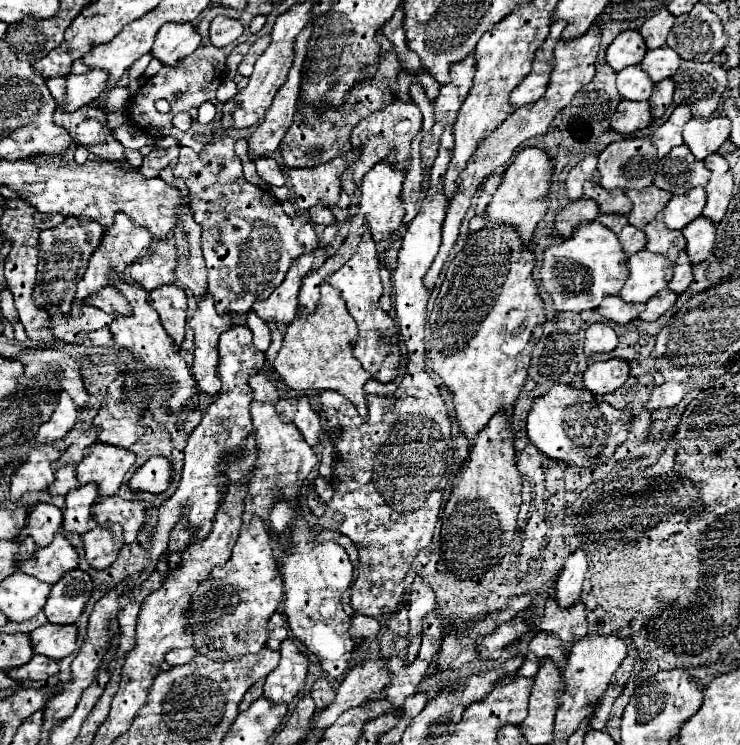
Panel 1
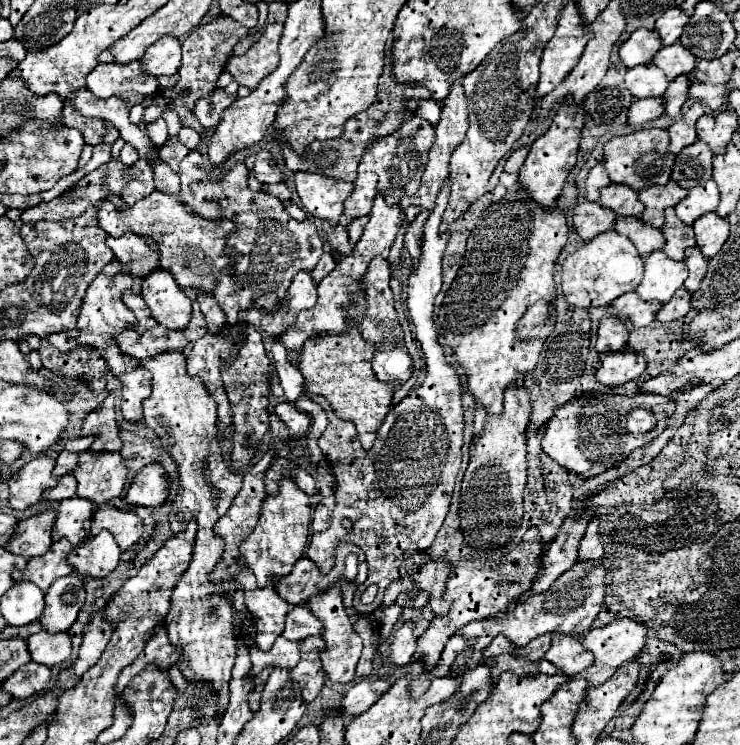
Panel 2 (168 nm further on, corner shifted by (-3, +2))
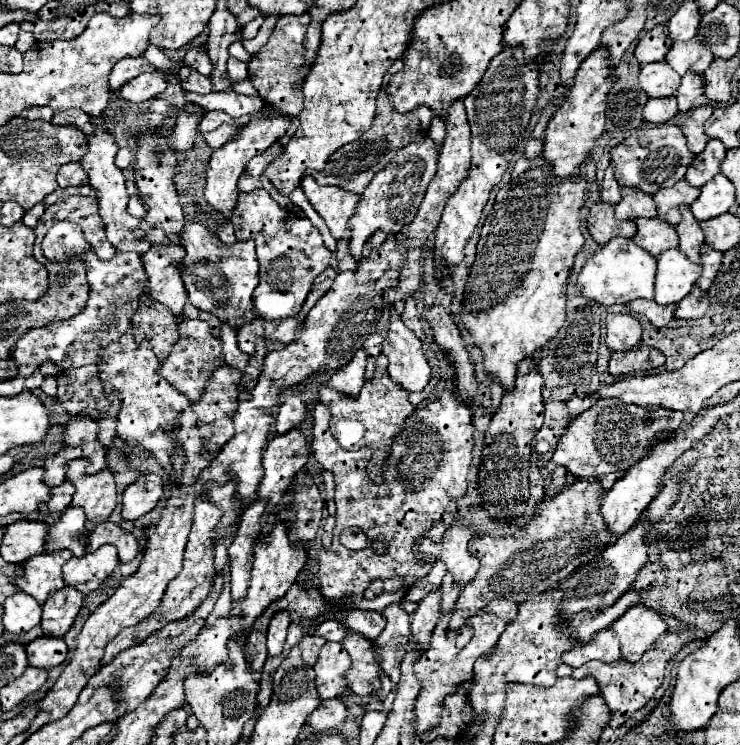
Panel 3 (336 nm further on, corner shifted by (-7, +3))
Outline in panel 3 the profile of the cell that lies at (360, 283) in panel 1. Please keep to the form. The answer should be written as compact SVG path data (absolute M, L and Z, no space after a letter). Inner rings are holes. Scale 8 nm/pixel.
M390 316L388 336L382 344L382 352L388 356L388 374L408 392L422 390L430 380L430 366L424 358L422 342L404 326L400 316Z

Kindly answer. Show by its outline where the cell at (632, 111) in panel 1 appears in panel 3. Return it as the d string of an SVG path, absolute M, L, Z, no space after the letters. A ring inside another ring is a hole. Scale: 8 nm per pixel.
M674 96L650 98L644 106L644 120L652 122L652 124L662 124L662 122L668 122L670 118L674 118L676 112L678 112L678 108L676 108Z

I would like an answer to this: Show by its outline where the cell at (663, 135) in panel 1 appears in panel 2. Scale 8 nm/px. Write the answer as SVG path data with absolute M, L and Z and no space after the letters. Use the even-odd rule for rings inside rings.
M694 103L680 121L676 121L674 125L668 127L670 151L672 153L680 153L684 147L692 145L698 139L694 125L700 119L700 115L704 115L704 105L702 103Z

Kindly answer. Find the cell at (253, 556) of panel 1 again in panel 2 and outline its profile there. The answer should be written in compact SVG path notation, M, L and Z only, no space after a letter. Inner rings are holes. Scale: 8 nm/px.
M244 569L240 575L236 575L234 583L244 587L246 607L250 613L254 613L258 617L256 645L262 651L272 649L276 637L284 629L284 621L286 621L286 613L288 613L290 605L276 593L276 585L272 581L264 589L260 589L248 569Z

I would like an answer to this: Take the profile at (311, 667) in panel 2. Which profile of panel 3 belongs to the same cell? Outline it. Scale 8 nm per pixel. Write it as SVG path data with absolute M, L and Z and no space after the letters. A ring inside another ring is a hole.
M326 642L312 670L316 672L316 690L320 700L336 698L346 690L344 670L348 670L348 652L344 652L340 642Z

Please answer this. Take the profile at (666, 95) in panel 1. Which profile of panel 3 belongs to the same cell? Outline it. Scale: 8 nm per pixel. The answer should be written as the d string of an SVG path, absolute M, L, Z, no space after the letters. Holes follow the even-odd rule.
M686 72L682 76L682 84L678 88L676 100L678 100L678 110L680 112L688 112L694 104L696 98L700 98L704 94L704 80L700 74L696 72Z

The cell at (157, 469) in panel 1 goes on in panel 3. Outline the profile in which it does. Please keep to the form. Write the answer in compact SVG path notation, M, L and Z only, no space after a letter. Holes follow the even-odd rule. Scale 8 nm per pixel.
M142 474L122 494L122 518L136 520L150 512L164 496L164 482L156 474Z

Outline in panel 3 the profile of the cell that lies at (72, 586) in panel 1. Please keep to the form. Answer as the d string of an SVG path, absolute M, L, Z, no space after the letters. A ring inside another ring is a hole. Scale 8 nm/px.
M64 586L48 596L44 602L44 614L42 614L42 632L46 636L58 636L62 638L74 624L74 618L78 616L82 608L82 592L76 592L72 586Z

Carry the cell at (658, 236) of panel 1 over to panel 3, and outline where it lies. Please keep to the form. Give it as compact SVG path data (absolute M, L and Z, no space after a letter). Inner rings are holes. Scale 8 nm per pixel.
M680 206L680 214L682 214L682 220L680 220L680 224L676 224L676 232L680 238L678 250L684 252L688 256L688 260L698 262L700 260L700 246L704 242L704 232L698 226L698 220L692 216L688 206Z

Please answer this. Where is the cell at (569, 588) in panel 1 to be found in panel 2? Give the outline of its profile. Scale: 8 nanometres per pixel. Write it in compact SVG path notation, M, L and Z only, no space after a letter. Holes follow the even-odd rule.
M594 517L588 523L586 535L580 541L580 551L578 551L578 561L598 561L604 555L604 543L600 541L600 527L598 519Z

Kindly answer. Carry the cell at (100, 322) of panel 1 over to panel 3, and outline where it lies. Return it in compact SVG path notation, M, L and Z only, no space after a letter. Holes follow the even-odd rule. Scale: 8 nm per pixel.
M182 320L178 324L178 342L172 344L168 358L160 360L160 376L164 376L178 392L186 394L190 400L198 400L204 392L204 384L212 374L212 364L224 360L220 350L220 340L210 334L210 328L204 320Z

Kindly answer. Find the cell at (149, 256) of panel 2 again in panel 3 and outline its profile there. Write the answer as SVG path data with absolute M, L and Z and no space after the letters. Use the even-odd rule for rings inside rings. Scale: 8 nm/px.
M98 132L96 136L88 136L88 152L82 160L86 172L88 172L88 178L90 178L90 186L96 190L96 198L98 198L98 204L100 204L100 214L106 222L106 238L108 242L114 244L114 248L118 252L138 252L138 254L144 254L150 244L146 240L138 240L136 234L134 234L134 226L128 228L128 210L126 210L126 204L128 204L128 190L124 186L124 176L122 176L122 170L114 164L114 156L118 152L118 146L116 146L116 140L112 134L108 132Z

